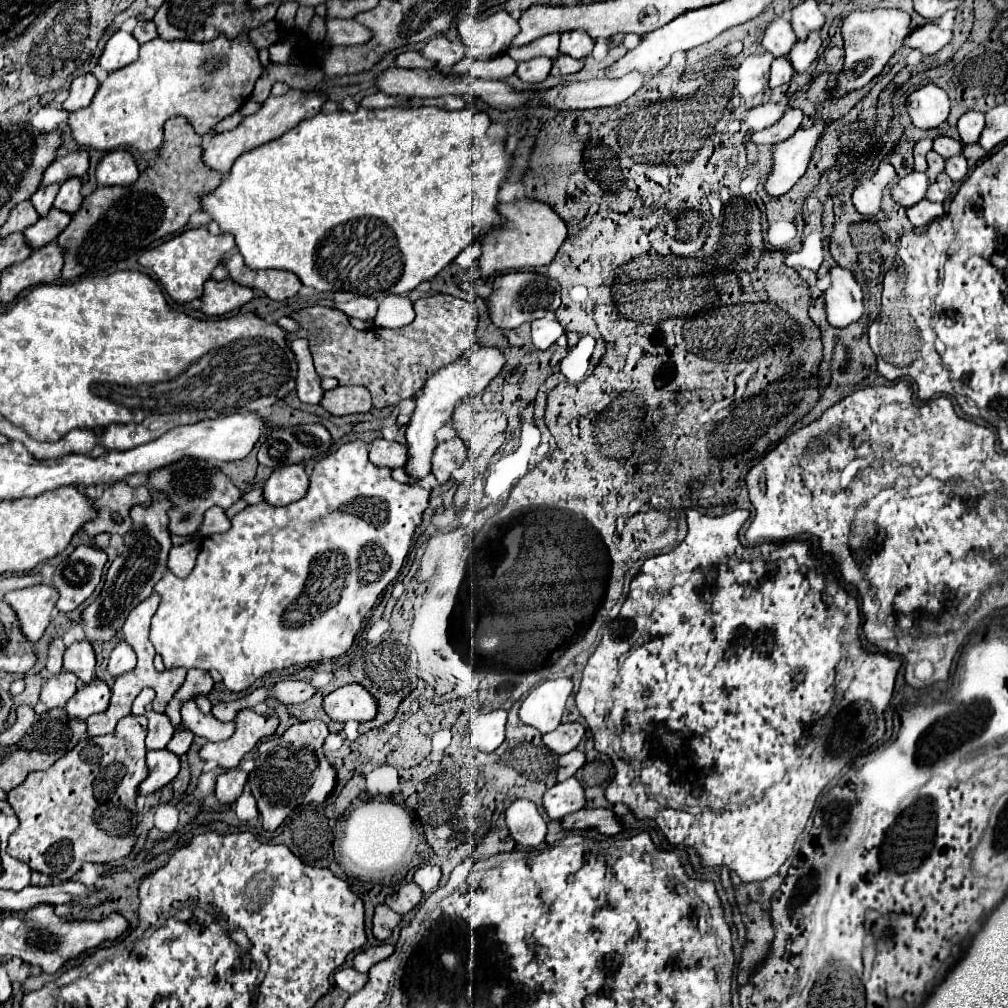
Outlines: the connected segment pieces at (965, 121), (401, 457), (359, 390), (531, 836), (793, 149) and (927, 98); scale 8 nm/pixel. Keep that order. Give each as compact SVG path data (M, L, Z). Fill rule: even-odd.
M975 110L963 114L957 122L957 130L959 130L959 136L961 136L963 144L975 144L981 136L983 128L985 128L985 114L975 112Z
M377 438L371 442L369 458L375 466L387 466L387 468L401 468L407 464L409 454L407 446L399 442L387 442L383 438Z
M337 386L323 394L321 406L333 416L363 414L371 410L371 394L363 386Z
M531 800L513 802L507 808L505 816L507 816L507 826L511 832L511 838L517 844L521 844L525 848L535 848L545 840L547 822L537 812L537 806Z
M821 120L809 130L797 130L791 138L779 142L771 150L773 168L765 182L765 190L769 196L779 198L779 196L787 194L793 188L793 184L805 174L809 158L815 150L815 144L819 142L823 130L825 130L825 124Z
M935 84L921 86L913 94L909 94L905 104L907 104L907 116L911 118L913 126L921 130L937 128L947 120L949 114L947 92Z

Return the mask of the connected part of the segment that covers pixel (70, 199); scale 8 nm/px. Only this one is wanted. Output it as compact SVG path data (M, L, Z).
M69 178L61 184L61 190L55 198L55 208L59 210L67 210L69 214L77 212L79 206L83 202L83 196L81 196L81 178Z

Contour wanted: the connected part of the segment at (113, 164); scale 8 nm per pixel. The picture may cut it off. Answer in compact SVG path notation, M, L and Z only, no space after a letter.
M111 150L97 166L97 184L99 186L125 186L133 184L139 178L137 164L127 150Z

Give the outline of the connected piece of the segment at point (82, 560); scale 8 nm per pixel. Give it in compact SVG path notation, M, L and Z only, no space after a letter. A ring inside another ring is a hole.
M77 546L75 552L57 566L51 586L59 592L59 612L75 610L93 594L101 580L105 562L105 550L97 546Z

